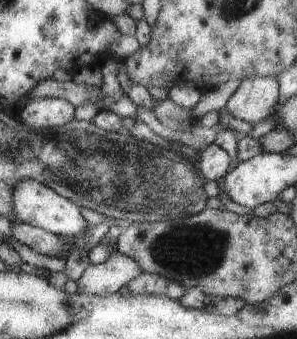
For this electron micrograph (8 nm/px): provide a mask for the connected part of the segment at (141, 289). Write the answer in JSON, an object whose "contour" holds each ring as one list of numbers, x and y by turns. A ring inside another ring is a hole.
{"contour":[[142,272,137,278,133,278,127,284,127,288,131,295,159,295,170,297,171,300,181,300,187,291,183,288,183,284,177,284,175,280,147,272]]}

